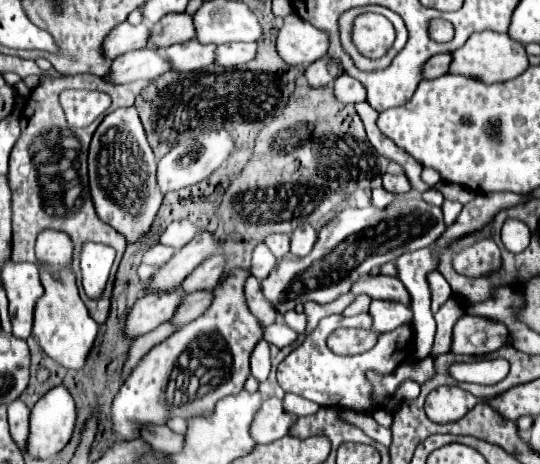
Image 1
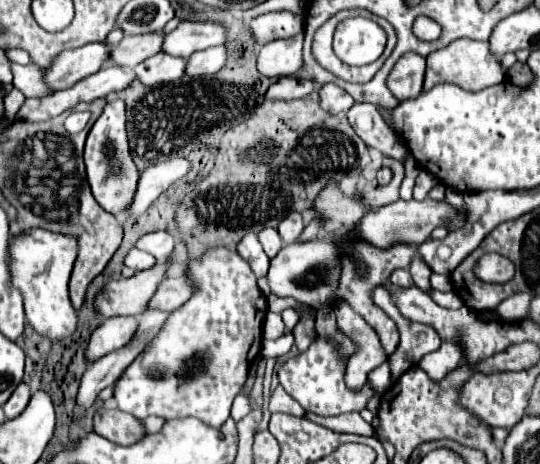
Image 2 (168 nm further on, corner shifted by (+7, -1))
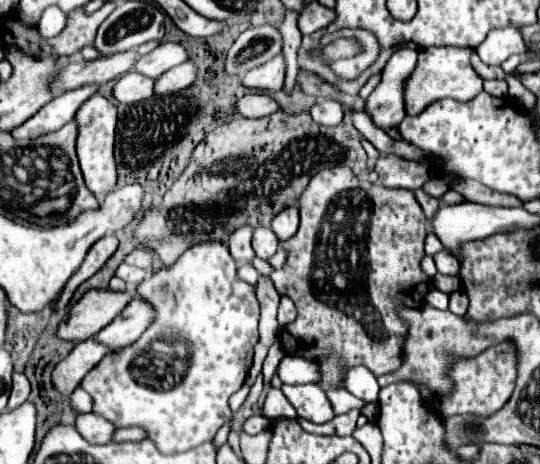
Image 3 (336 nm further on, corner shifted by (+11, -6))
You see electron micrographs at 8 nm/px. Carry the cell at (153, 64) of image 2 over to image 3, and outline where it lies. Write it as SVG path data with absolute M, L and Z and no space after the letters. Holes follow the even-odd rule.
M123 74L113 86L113 96L121 104L137 104L153 96L153 78L145 78L141 74Z

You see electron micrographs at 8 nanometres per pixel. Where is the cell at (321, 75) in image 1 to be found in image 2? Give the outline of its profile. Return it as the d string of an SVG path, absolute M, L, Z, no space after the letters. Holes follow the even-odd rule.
M281 77L275 85L269 87L267 97L271 99L299 99L309 95L315 89L315 81L297 79L297 77Z

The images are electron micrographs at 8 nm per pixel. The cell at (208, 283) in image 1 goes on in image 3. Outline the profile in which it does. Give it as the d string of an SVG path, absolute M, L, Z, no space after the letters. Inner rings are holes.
M131 300L123 312L101 330L101 334L95 336L95 340L109 350L119 350L129 344L133 344L145 328L153 322L153 308L147 302L141 300Z

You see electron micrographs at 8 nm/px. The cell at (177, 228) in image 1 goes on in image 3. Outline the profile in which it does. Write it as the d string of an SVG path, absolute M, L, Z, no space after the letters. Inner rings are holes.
M137 248L125 258L125 262L141 266L141 268L149 268L153 264L153 254L149 254L149 250L145 250L145 248Z

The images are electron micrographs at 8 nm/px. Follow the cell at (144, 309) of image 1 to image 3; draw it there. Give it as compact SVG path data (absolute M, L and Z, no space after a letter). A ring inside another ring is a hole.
M89 338L87 342L77 344L69 356L65 356L51 374L53 386L57 392L61 392L63 396L73 394L73 390L79 386L79 382L83 380L83 376L107 354L109 350L105 350L105 346L97 344L93 338Z

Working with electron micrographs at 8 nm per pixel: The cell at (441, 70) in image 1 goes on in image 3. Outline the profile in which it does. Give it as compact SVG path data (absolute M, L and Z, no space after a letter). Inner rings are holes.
M409 48L397 50L393 58L387 62L379 86L365 100L363 108L371 116L375 126L383 130L397 128L405 118L403 84L405 78L409 78L409 74L413 72L415 64L417 64L417 52Z

